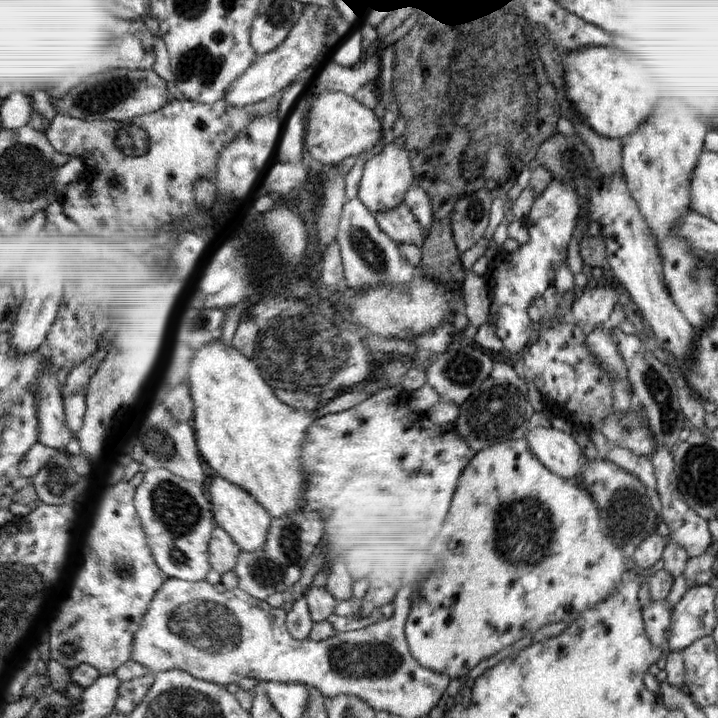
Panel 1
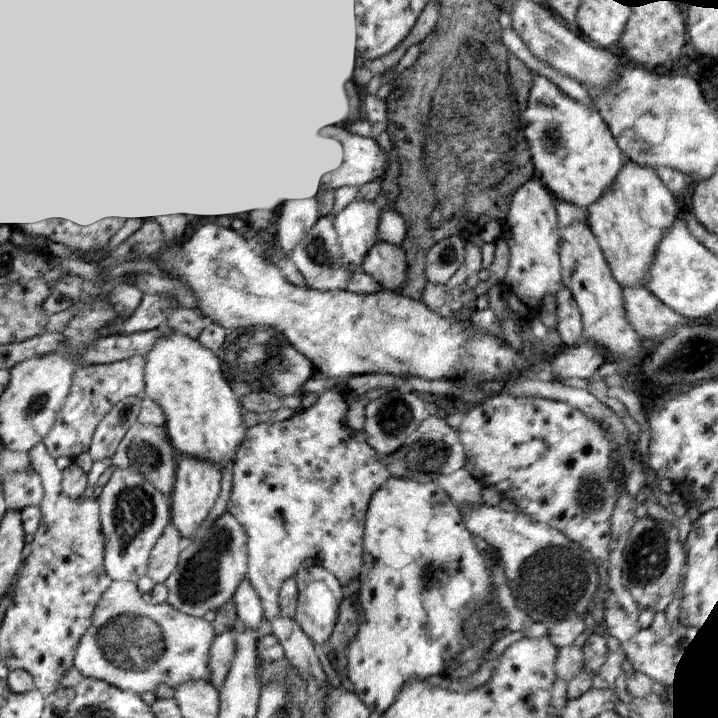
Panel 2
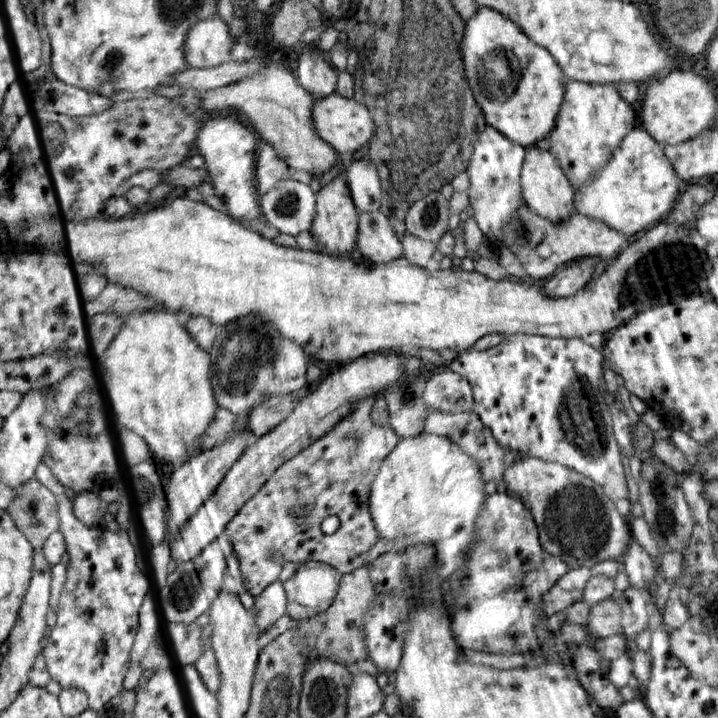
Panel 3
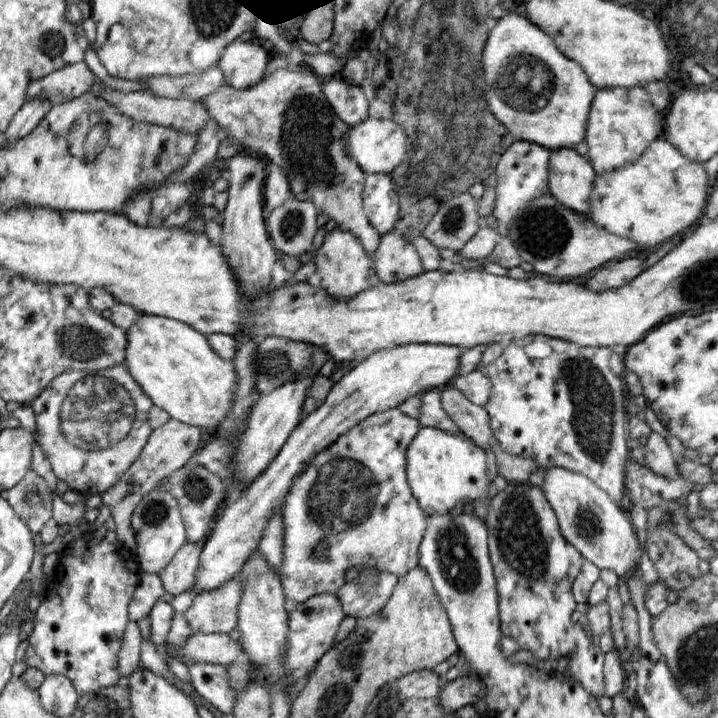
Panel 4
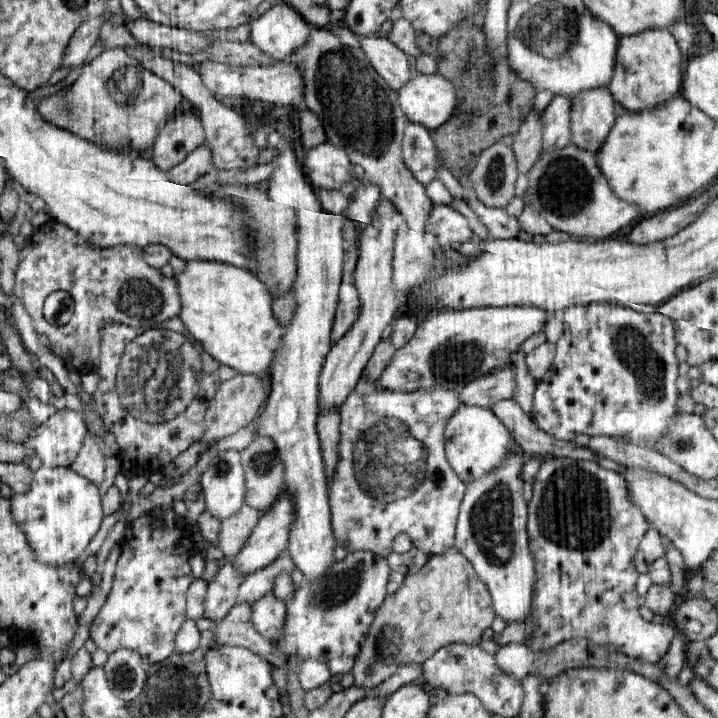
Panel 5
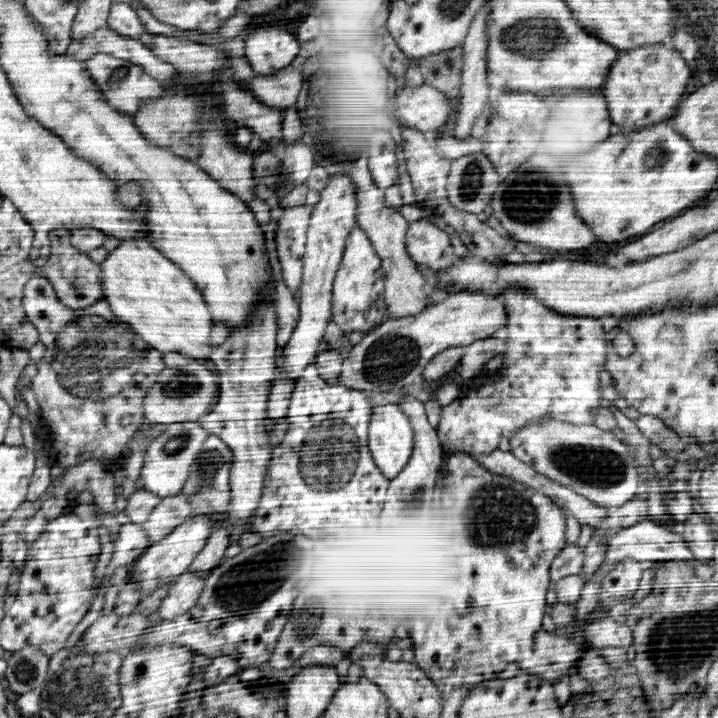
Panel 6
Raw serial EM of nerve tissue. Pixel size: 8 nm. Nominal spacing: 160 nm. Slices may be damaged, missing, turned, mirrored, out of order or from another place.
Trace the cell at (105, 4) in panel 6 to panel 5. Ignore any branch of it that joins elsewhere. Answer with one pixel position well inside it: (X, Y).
(88, 33)

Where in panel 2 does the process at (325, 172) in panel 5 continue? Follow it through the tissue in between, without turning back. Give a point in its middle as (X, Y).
(316, 255)

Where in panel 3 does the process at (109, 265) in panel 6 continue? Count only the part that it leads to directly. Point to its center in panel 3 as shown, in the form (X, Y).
(163, 389)

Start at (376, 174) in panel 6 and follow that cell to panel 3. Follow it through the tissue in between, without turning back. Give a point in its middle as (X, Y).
(362, 175)

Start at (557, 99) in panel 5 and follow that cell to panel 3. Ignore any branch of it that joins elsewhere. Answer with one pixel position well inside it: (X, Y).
(495, 175)

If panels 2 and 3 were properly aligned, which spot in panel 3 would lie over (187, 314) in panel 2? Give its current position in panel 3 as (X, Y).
(179, 301)

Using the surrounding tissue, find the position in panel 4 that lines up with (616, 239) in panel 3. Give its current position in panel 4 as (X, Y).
(660, 247)

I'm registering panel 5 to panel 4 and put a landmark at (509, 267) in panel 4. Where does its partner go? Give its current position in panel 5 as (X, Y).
(548, 229)

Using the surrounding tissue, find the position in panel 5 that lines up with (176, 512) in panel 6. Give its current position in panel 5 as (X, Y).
(236, 525)

